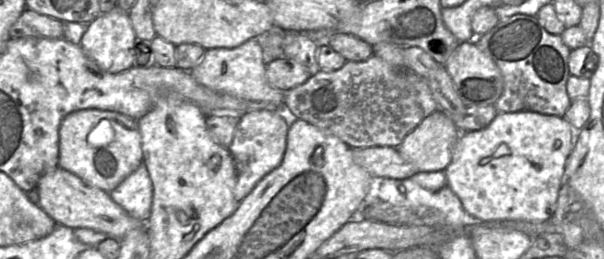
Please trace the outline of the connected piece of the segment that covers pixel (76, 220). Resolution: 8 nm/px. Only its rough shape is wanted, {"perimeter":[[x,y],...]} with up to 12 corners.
{"perimeter":[[59,166],[35,189],[56,224],[119,240],[145,224]]}

